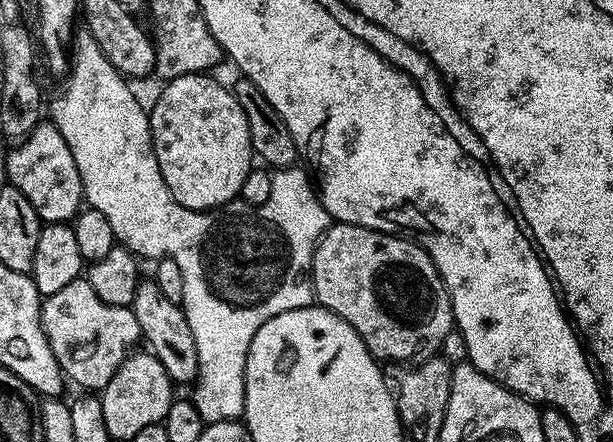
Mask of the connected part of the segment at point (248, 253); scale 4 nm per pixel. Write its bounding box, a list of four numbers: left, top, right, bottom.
[50,30,330,426]

